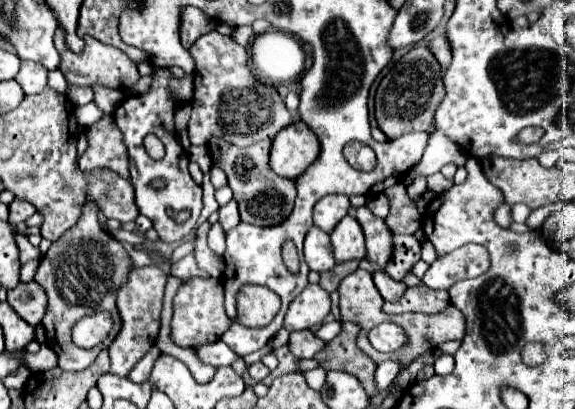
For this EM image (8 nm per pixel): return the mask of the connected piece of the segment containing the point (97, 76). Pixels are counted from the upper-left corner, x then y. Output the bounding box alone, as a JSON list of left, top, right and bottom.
[55,29,139,89]

